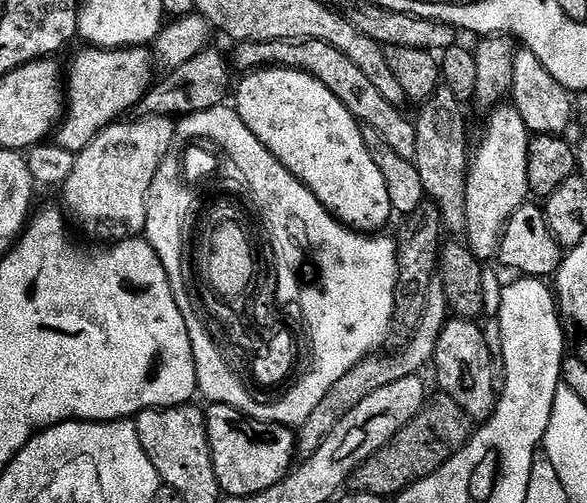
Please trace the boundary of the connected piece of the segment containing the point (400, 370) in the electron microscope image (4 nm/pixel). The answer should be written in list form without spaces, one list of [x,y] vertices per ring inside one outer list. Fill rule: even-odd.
[[[439,285],[431,287],[428,291],[427,305],[424,308],[419,327],[408,338],[409,349],[395,354],[394,357],[381,358],[381,355],[370,355],[357,366],[352,367],[351,371],[339,380],[339,383],[335,383],[319,407],[311,412],[305,425],[300,426],[300,452],[302,449],[302,454],[314,453],[325,442],[325,437],[331,435],[334,427],[341,422],[343,415],[347,415],[347,411],[351,411],[351,407],[359,407],[359,403],[363,403],[363,399],[367,399],[367,395],[371,395],[371,391],[379,391],[379,387],[387,387],[387,383],[395,383],[395,379],[400,377],[411,377],[422,372],[421,369],[436,358],[439,335],[450,317],[451,306],[444,288]]]

